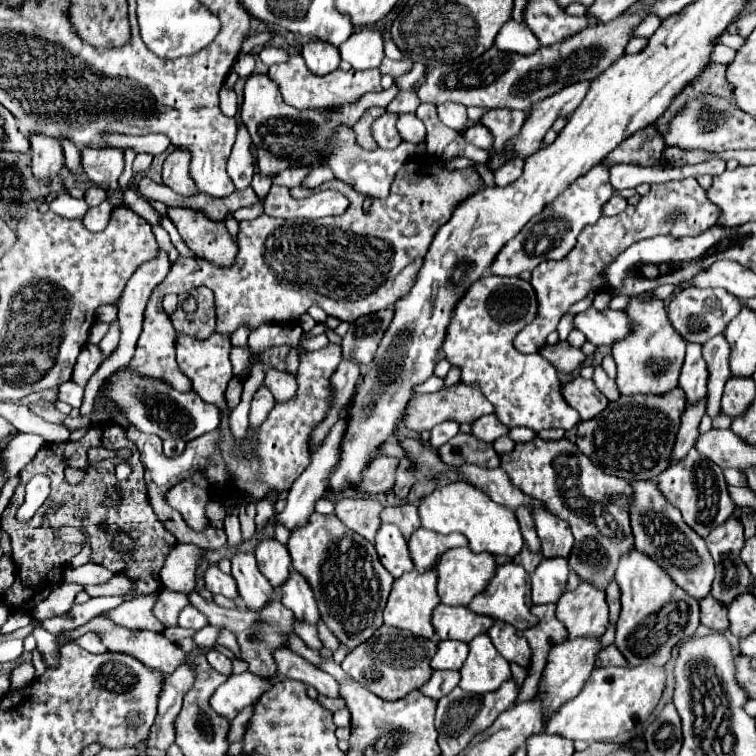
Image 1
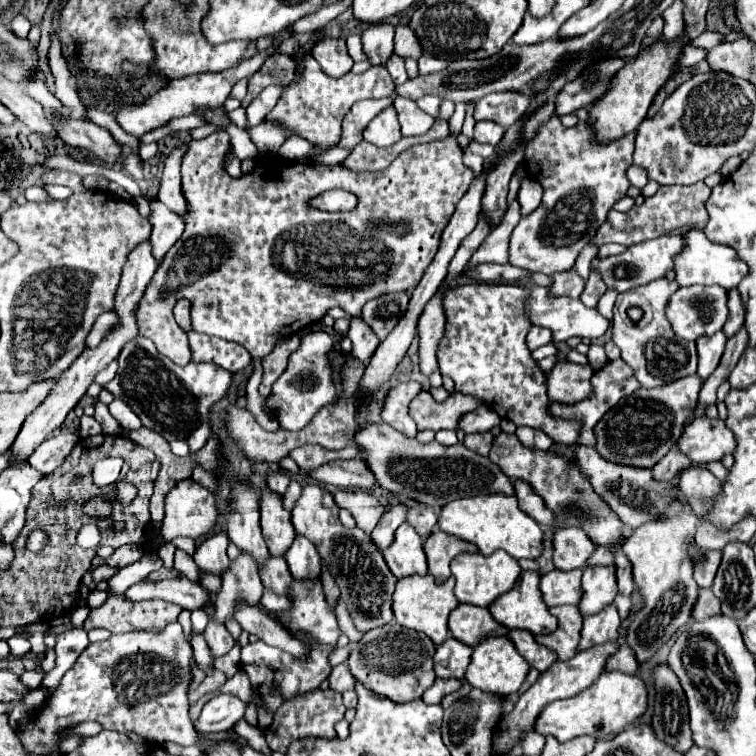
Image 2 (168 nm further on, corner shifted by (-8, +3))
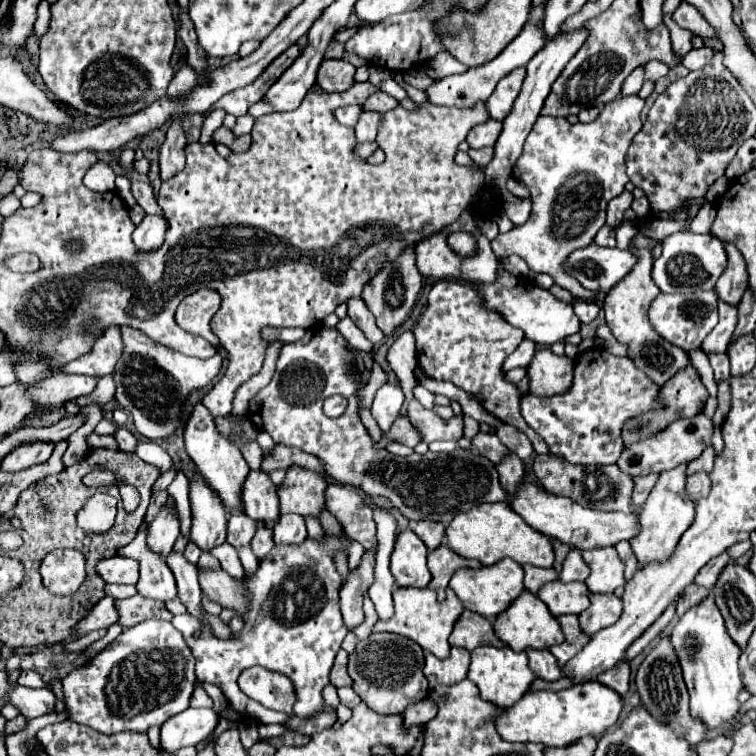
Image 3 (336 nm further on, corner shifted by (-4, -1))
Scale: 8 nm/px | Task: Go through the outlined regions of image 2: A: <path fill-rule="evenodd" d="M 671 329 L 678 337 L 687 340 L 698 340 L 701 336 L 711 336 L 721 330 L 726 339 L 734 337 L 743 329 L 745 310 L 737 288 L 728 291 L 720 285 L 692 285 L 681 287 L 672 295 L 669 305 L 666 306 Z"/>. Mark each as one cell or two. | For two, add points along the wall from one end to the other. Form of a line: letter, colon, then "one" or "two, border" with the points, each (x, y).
A: two, border (728, 291), (726, 298), (728, 314), (721, 330)

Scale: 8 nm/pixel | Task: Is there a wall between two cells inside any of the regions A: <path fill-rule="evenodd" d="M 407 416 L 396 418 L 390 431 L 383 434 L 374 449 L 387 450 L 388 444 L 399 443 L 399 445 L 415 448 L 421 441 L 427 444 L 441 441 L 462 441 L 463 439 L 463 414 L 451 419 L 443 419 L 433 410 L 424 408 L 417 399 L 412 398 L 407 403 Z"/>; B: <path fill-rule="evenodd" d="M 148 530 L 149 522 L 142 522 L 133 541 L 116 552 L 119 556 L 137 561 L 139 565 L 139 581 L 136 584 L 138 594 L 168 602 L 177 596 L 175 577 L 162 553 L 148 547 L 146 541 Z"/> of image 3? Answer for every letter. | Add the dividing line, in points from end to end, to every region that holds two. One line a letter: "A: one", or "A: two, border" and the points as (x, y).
A: two, border (407, 416), (409, 422), (417, 430), (420, 441)
B: one

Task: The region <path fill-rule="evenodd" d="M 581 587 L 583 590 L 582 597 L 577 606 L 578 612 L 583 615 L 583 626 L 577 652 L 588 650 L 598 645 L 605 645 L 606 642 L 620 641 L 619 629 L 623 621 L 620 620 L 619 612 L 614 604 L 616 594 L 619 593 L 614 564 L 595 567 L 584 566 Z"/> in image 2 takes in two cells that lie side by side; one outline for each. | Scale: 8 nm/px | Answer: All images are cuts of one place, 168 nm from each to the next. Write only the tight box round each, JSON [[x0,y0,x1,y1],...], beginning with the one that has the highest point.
[[578,564,617,617],[577,604,621,652]]

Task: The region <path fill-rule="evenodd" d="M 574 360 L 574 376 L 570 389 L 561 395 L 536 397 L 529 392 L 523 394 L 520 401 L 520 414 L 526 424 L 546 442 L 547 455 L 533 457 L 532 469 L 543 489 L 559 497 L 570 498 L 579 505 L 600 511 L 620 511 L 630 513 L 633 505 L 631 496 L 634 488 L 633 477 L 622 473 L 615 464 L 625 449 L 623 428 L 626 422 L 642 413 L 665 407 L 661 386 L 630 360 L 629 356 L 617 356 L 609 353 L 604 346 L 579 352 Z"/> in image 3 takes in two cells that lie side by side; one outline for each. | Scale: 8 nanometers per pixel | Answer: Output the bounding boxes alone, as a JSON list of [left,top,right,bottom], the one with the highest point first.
[[520,346,665,465],[532,453,634,513]]

